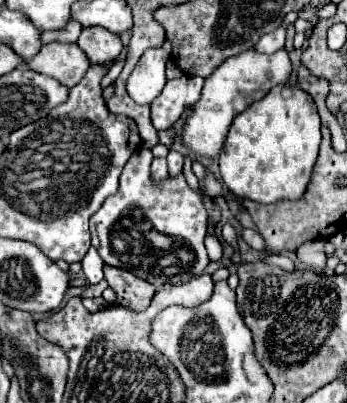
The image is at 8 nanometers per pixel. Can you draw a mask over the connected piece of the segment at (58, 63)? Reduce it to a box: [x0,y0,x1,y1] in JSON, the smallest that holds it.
[27,43,91,87]

